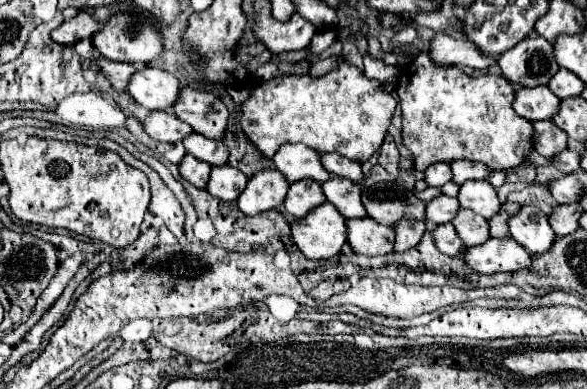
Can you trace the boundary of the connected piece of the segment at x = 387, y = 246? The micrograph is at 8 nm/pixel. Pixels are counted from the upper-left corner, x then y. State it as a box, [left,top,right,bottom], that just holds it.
[347,217,395,257]

